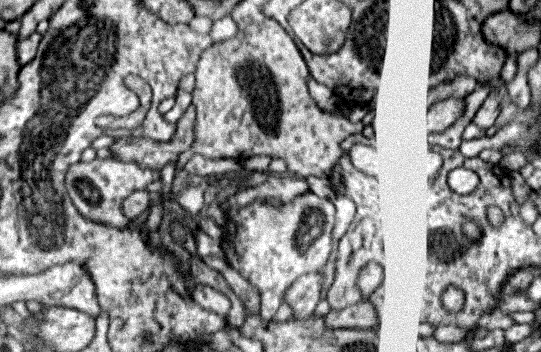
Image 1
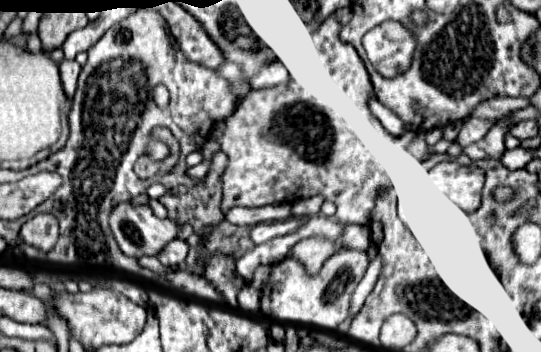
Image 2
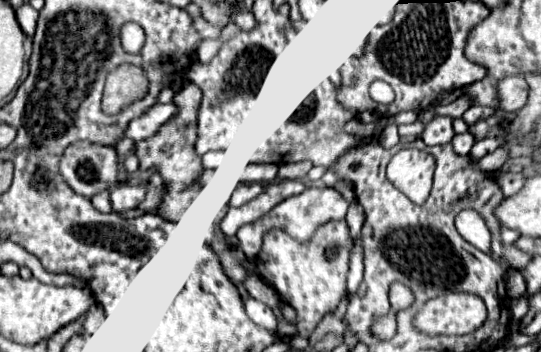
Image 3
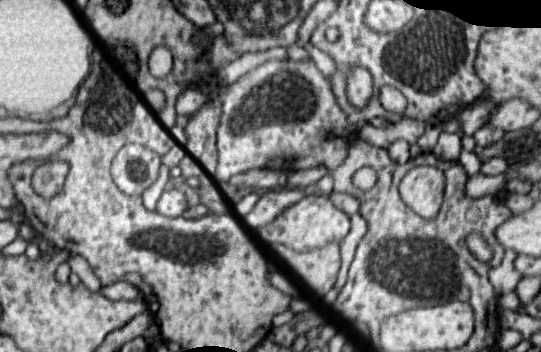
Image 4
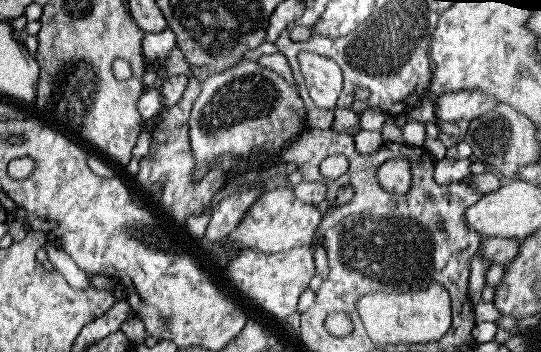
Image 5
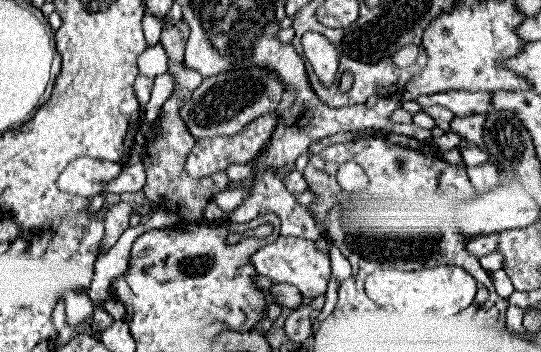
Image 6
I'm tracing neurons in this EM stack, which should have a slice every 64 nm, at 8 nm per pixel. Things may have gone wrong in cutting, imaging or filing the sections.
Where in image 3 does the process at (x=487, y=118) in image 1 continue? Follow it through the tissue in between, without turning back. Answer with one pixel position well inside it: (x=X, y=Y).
(x=476, y=114)

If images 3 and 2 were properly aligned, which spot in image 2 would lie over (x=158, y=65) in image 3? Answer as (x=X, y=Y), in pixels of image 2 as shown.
(x=178, y=128)

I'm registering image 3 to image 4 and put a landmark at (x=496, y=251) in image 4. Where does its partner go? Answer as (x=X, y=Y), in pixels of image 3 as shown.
(x=488, y=233)

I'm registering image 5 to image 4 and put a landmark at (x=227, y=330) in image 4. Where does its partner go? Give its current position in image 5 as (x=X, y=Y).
(x=204, y=324)

